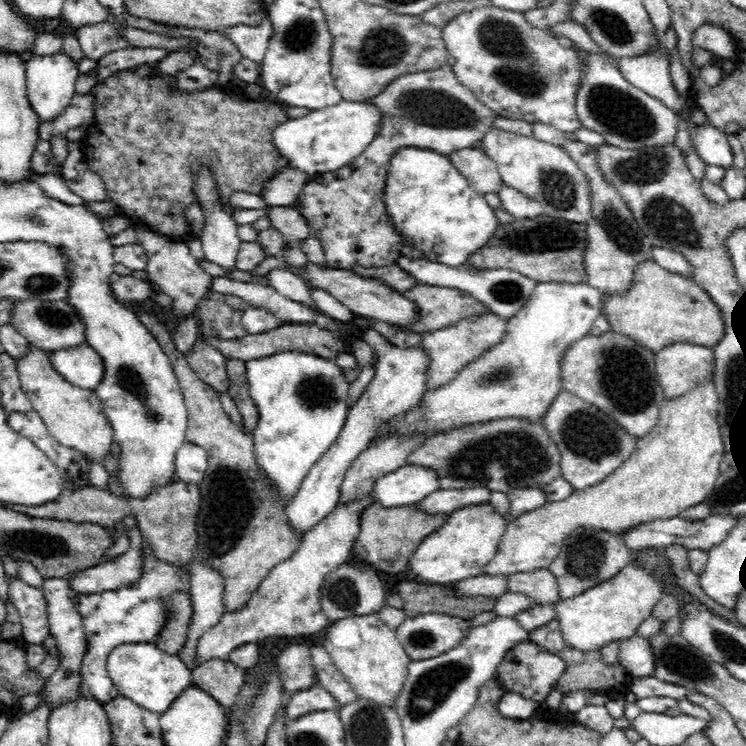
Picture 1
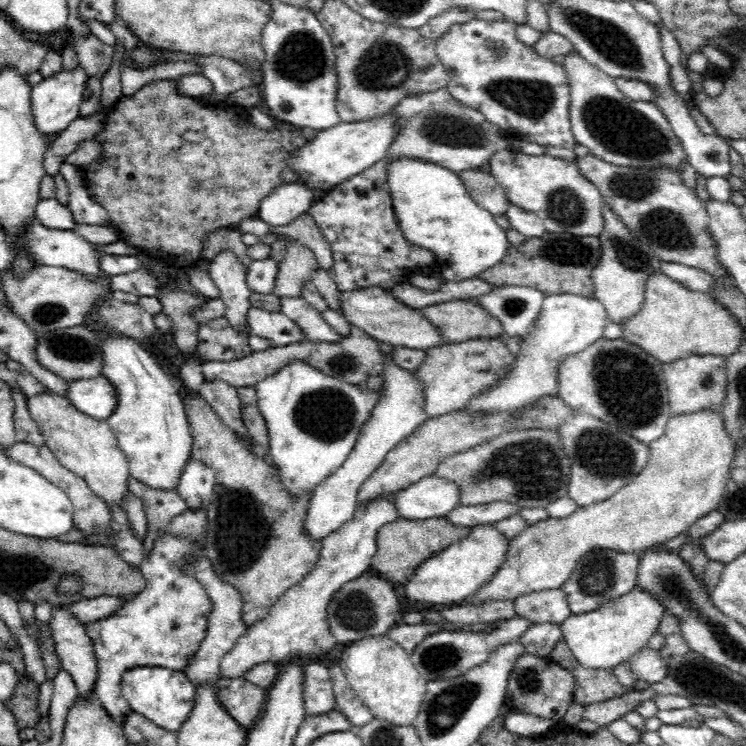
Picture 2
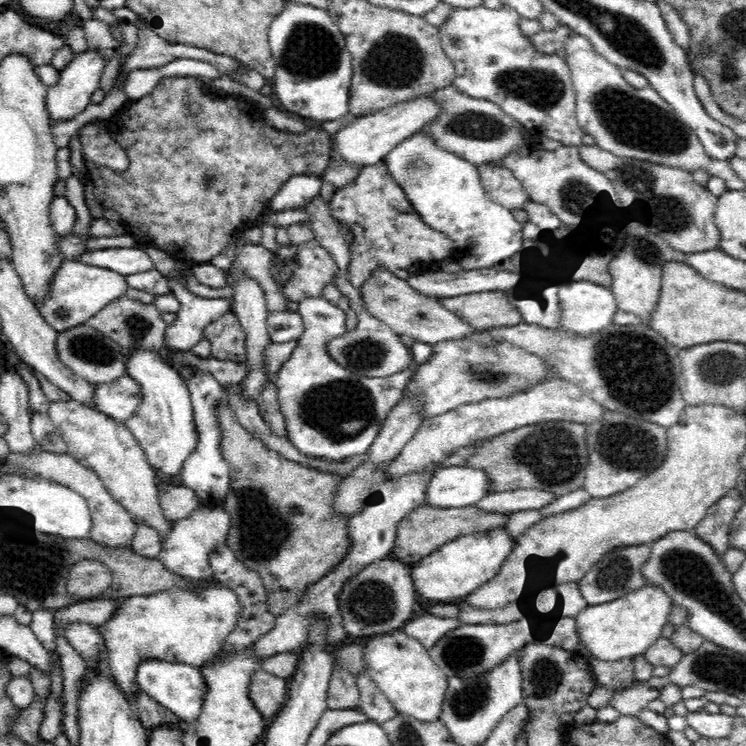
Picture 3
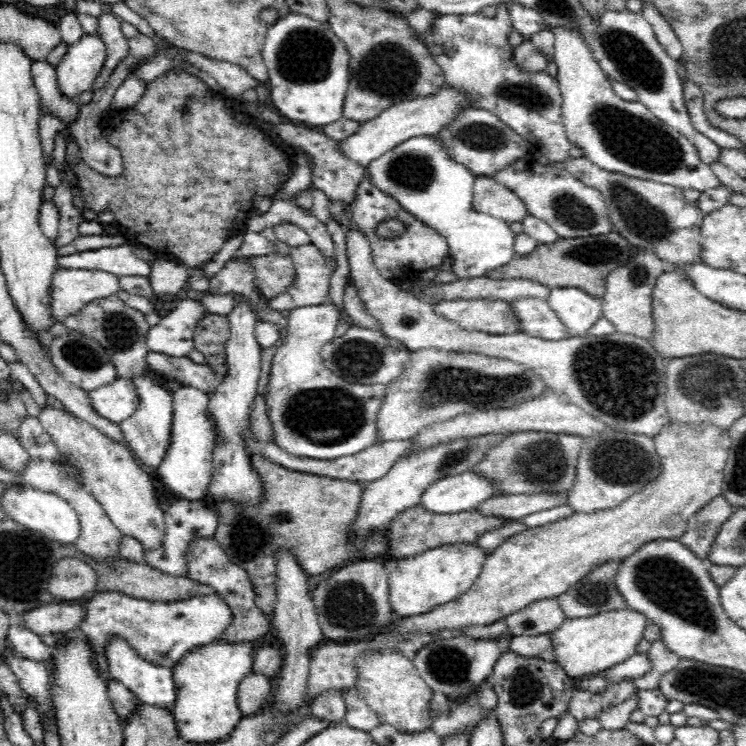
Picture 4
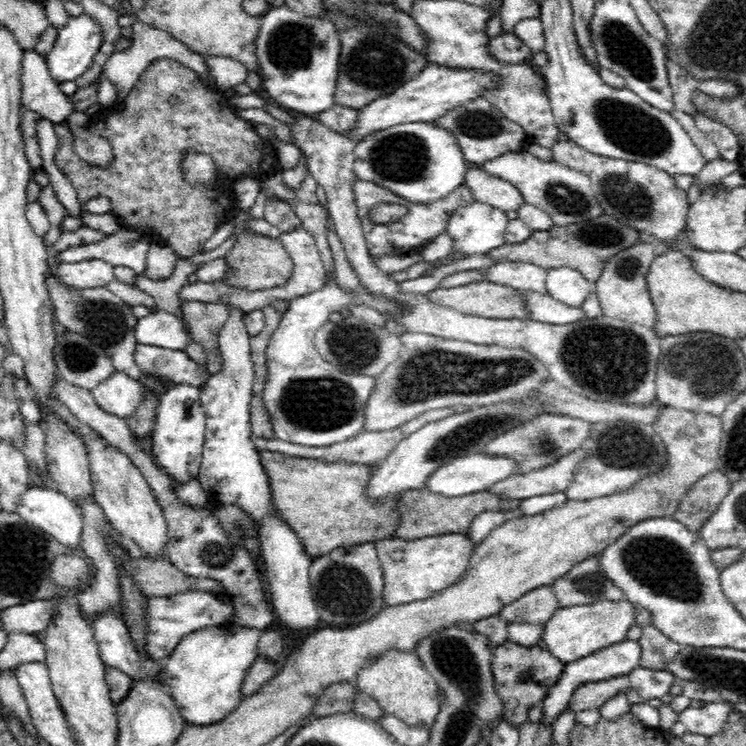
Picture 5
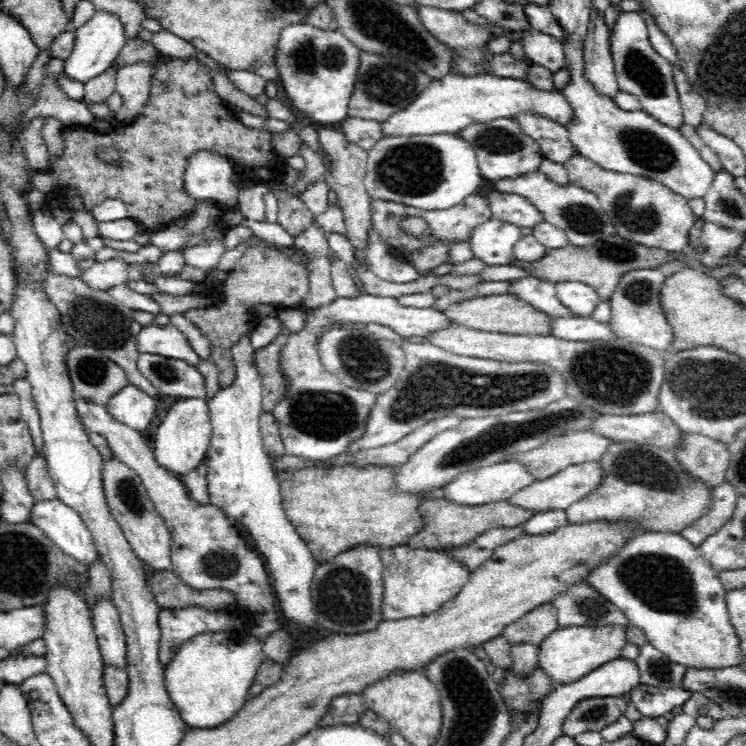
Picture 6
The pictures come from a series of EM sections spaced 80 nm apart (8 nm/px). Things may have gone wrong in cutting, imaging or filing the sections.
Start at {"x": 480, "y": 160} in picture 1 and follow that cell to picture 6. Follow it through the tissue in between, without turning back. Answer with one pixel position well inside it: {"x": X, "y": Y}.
{"x": 514, "y": 209}

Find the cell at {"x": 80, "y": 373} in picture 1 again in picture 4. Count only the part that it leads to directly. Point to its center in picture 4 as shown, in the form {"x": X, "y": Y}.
{"x": 115, "y": 402}

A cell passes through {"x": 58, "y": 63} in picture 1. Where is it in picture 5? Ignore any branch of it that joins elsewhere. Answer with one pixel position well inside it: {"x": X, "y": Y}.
{"x": 78, "y": 41}

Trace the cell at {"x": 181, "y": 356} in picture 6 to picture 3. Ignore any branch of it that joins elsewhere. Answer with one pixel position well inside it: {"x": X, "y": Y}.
{"x": 196, "y": 314}

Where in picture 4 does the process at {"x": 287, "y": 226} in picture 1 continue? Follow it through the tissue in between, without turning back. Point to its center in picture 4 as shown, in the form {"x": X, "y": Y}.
{"x": 313, "y": 273}

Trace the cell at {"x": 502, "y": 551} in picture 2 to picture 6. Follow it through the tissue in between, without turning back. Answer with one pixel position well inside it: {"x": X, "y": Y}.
{"x": 416, "y": 582}

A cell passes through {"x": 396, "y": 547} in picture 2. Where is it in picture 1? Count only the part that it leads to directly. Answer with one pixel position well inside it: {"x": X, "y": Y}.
{"x": 388, "y": 538}

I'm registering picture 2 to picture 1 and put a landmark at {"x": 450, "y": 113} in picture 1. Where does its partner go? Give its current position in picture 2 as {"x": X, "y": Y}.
{"x": 450, "y": 131}

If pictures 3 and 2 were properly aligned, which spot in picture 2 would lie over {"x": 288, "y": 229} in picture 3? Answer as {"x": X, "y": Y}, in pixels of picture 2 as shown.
{"x": 277, "y": 234}

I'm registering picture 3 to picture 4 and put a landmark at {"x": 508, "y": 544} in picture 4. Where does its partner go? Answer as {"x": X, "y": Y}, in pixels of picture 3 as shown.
{"x": 525, "y": 535}

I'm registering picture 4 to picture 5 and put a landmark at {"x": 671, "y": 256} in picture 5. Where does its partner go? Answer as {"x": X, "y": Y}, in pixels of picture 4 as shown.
{"x": 680, "y": 274}

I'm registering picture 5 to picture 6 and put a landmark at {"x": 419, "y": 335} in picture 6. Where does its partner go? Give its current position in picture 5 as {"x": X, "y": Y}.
{"x": 411, "y": 322}

